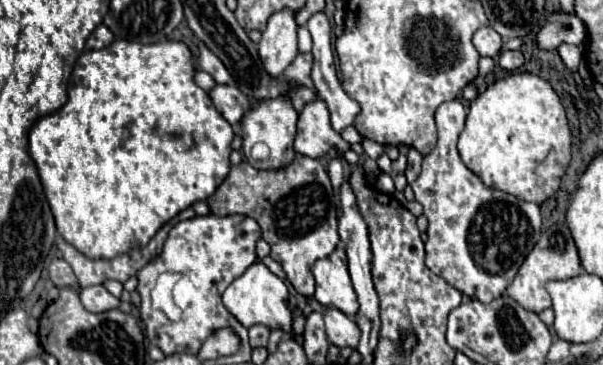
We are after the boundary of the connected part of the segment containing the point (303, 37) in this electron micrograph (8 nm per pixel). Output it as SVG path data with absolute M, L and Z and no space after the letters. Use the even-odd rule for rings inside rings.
M306 26L299 27L297 39L298 39L298 50L300 53L311 51L312 39Z

